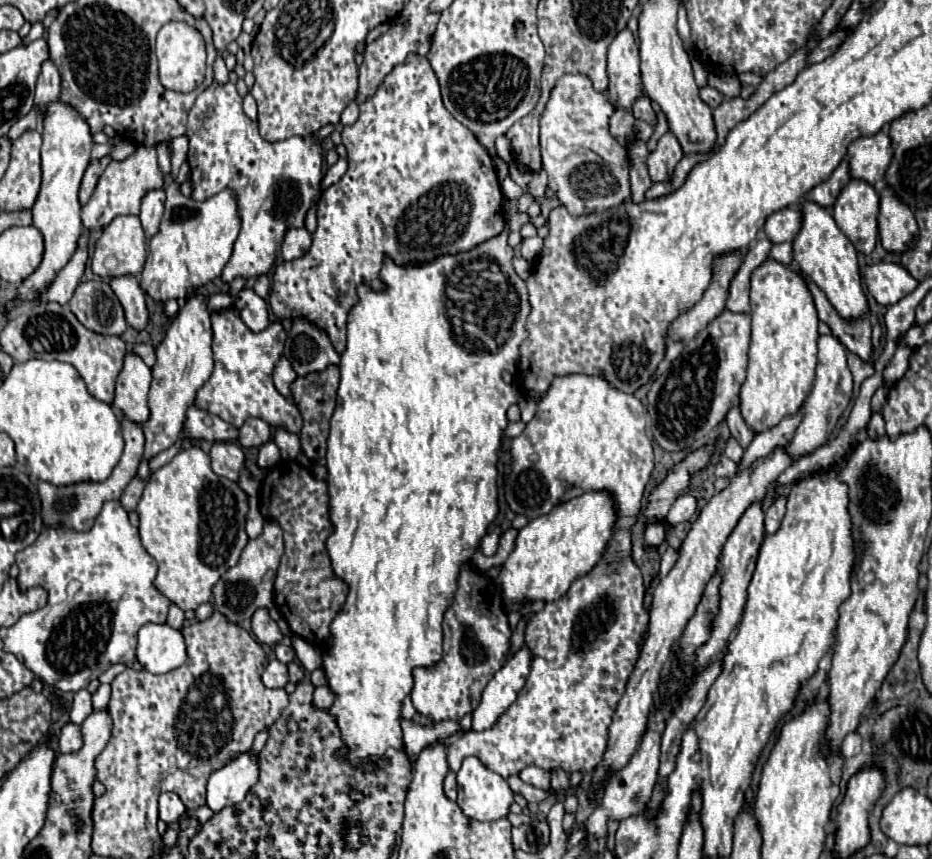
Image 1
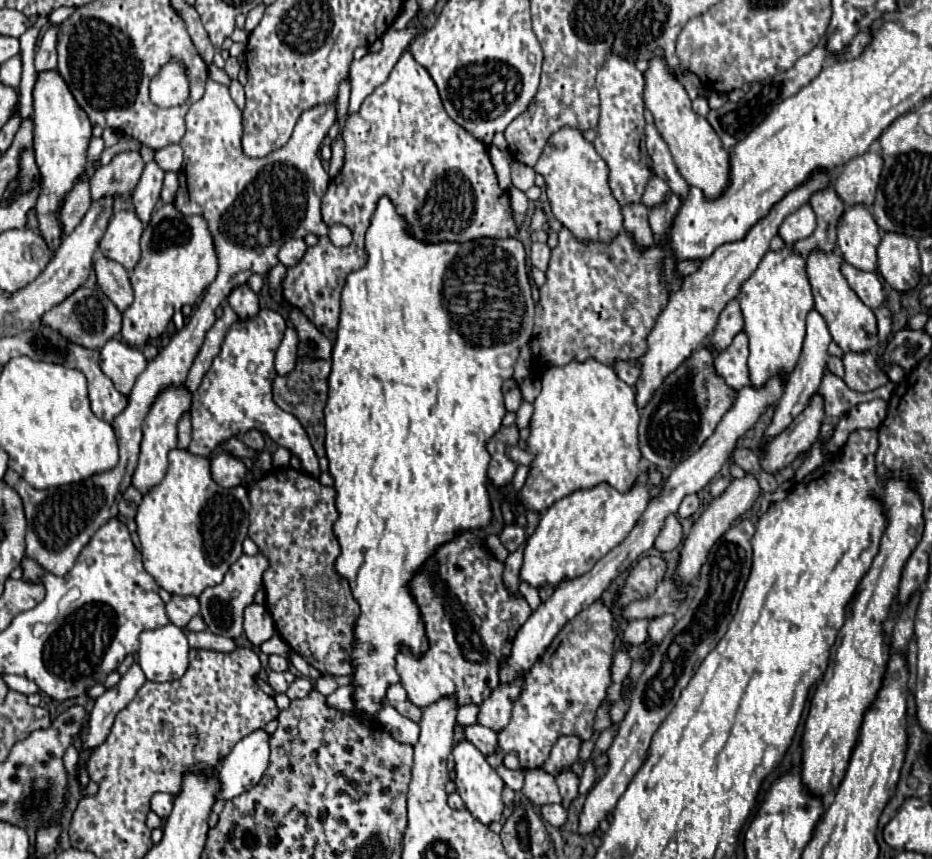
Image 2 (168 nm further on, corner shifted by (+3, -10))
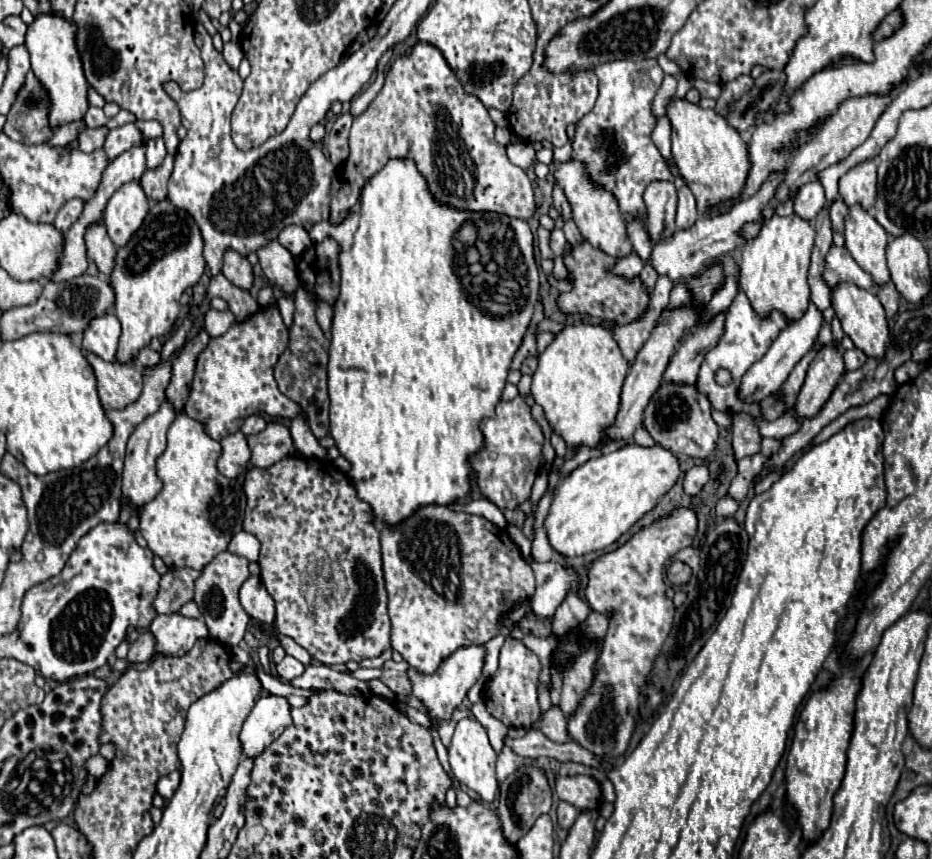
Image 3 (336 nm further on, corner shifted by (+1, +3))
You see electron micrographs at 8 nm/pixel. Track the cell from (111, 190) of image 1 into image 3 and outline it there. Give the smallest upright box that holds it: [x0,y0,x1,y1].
[104,123,142,159]

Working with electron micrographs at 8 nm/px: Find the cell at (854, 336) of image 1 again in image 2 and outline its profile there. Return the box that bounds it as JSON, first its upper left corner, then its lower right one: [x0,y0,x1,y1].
[842,350,888,392]

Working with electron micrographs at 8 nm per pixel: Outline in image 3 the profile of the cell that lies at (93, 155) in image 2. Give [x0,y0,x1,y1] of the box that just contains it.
[84,107,108,127]

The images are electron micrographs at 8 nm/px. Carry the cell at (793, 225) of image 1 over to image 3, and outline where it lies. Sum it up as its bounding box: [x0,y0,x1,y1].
[794,181,824,219]

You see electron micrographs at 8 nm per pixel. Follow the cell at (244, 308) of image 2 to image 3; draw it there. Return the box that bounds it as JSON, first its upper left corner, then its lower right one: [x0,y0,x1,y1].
[222,249,252,289]

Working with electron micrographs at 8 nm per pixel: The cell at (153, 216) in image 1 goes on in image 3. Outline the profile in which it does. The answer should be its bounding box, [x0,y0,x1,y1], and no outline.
[146,137,166,169]

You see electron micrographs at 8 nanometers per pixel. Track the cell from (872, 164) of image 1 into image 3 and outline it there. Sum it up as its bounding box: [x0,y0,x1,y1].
[840,161,876,211]

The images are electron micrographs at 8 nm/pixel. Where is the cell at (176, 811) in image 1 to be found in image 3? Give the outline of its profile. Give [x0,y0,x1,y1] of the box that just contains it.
[158,771,180,801]

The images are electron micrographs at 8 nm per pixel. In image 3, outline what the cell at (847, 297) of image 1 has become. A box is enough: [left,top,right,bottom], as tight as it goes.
[832,283,890,359]

